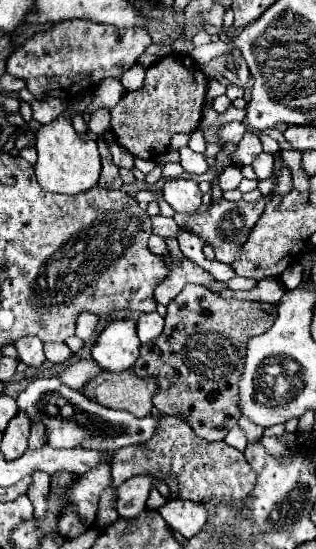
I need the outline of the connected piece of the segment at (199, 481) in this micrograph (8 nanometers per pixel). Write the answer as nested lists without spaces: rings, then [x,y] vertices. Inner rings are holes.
[[[164,416],[154,432],[154,436],[144,444],[134,444],[120,448],[112,458],[112,482],[100,496],[100,508],[98,508],[98,520],[96,526],[106,528],[114,524],[120,516],[116,512],[116,488],[136,474],[154,474],[158,478],[164,478],[162,474],[178,474],[178,496],[188,500],[200,500],[208,502],[210,514],[214,512],[214,506],[222,500],[234,500],[240,502],[242,496],[246,496],[256,480],[256,474],[252,474],[252,468],[244,460],[244,454],[232,446],[222,442],[206,442],[200,440],[188,424],[184,424],[176,416]]]

